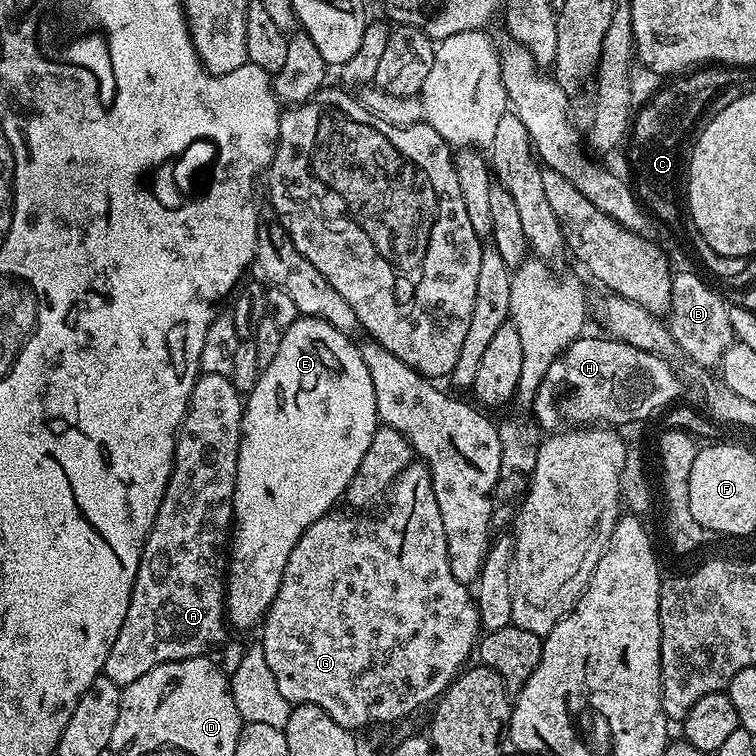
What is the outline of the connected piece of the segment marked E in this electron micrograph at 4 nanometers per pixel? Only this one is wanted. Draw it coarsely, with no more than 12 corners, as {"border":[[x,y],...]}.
{"border":[[300,316],[247,393],[224,611],[252,628],[378,427]]}

